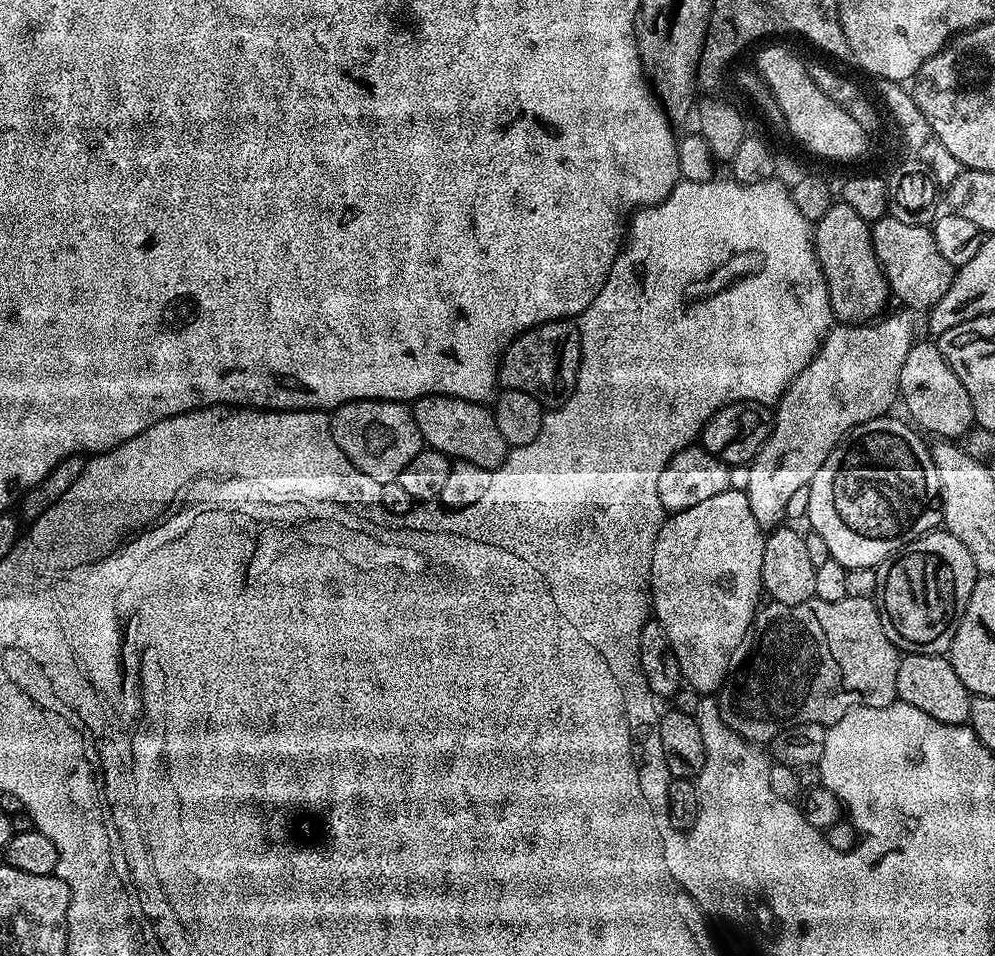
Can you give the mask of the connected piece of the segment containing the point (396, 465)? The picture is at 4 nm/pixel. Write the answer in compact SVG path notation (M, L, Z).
M355 400L341 404L331 413L332 437L334 442L370 478L378 483L391 484L399 481L402 470L406 470L410 458L418 454L425 442L420 437L418 426L407 403L395 400Z

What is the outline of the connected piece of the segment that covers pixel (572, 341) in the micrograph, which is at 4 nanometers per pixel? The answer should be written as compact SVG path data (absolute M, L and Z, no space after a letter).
M571 319L551 320L545 324L539 324L537 328L531 328L523 332L509 344L504 355L500 357L499 383L505 389L513 388L522 390L534 397L539 404L545 406L559 406L570 398L570 394L576 388L576 375L580 369L580 330Z

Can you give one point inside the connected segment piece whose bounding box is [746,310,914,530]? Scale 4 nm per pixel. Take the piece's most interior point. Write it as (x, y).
(855, 376)

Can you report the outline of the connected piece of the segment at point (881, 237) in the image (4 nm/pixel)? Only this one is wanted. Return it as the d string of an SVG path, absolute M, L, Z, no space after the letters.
M889 215L871 221L870 227L874 254L888 280L889 293L895 299L897 296L905 309L927 313L946 294L954 275L952 264L942 258L934 243L931 227L910 226L910 222L898 222L898 218Z

